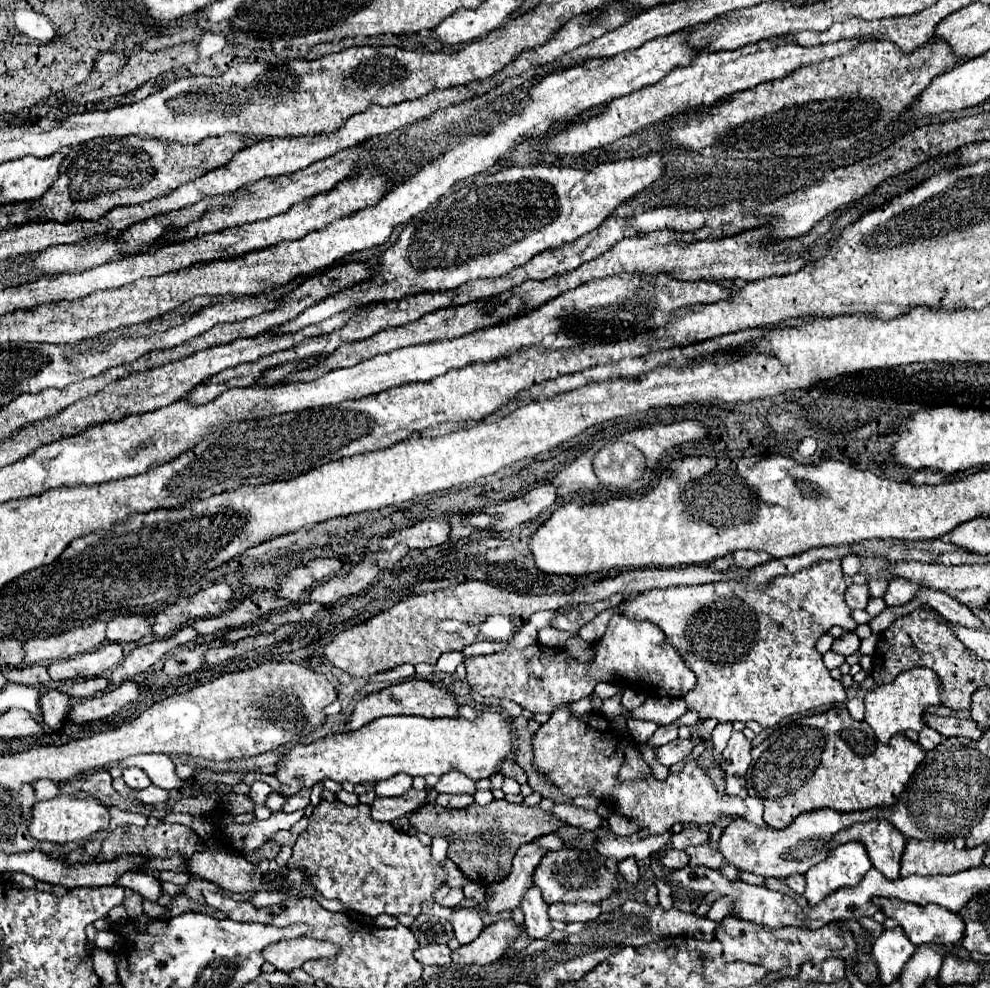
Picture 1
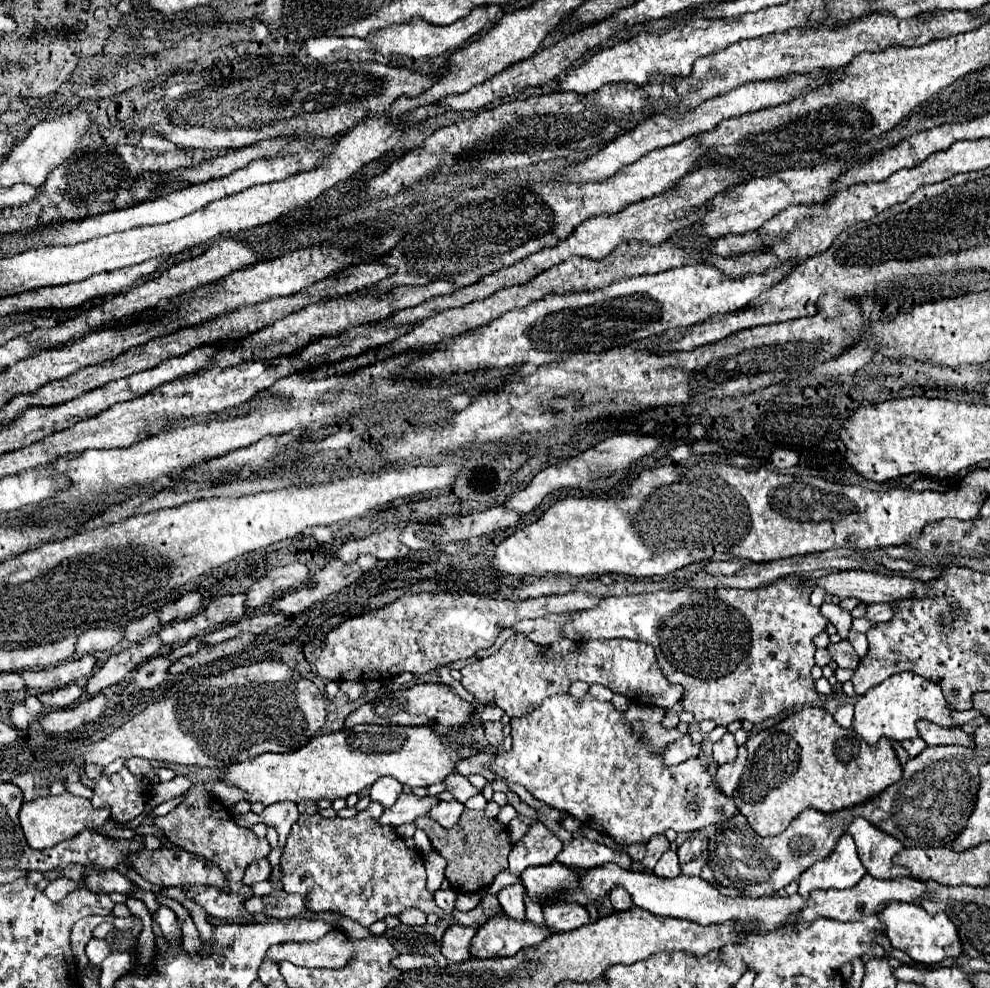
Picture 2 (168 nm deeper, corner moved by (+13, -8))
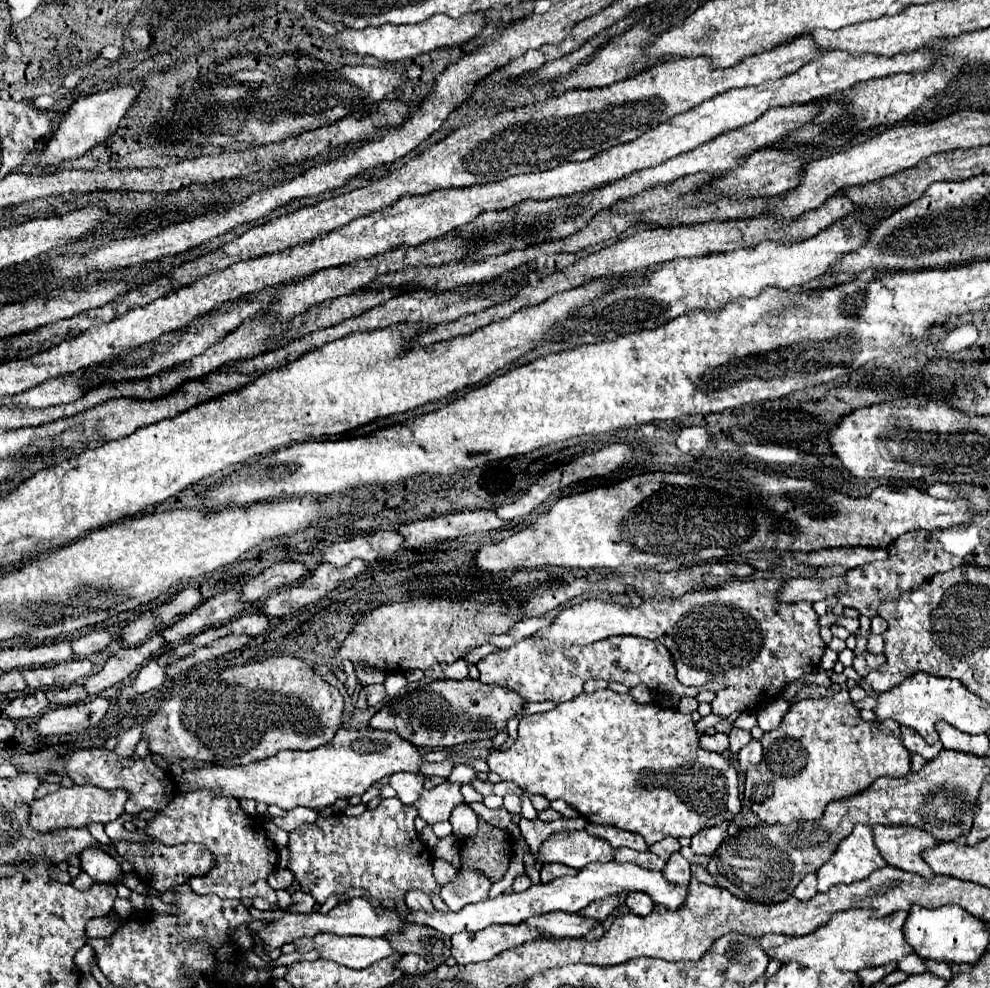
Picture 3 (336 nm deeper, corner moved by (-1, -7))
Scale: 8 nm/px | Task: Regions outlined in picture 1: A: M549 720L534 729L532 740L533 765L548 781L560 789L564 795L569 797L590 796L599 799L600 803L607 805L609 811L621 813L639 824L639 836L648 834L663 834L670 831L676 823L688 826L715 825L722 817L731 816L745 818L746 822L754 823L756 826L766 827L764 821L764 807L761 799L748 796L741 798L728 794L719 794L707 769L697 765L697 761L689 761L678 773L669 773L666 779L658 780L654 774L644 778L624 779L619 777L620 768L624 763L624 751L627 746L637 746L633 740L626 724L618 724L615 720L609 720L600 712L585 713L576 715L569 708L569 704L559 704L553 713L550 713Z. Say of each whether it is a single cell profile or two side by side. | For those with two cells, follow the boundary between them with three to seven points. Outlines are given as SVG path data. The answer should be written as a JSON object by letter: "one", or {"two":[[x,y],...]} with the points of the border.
{"A":"one"}

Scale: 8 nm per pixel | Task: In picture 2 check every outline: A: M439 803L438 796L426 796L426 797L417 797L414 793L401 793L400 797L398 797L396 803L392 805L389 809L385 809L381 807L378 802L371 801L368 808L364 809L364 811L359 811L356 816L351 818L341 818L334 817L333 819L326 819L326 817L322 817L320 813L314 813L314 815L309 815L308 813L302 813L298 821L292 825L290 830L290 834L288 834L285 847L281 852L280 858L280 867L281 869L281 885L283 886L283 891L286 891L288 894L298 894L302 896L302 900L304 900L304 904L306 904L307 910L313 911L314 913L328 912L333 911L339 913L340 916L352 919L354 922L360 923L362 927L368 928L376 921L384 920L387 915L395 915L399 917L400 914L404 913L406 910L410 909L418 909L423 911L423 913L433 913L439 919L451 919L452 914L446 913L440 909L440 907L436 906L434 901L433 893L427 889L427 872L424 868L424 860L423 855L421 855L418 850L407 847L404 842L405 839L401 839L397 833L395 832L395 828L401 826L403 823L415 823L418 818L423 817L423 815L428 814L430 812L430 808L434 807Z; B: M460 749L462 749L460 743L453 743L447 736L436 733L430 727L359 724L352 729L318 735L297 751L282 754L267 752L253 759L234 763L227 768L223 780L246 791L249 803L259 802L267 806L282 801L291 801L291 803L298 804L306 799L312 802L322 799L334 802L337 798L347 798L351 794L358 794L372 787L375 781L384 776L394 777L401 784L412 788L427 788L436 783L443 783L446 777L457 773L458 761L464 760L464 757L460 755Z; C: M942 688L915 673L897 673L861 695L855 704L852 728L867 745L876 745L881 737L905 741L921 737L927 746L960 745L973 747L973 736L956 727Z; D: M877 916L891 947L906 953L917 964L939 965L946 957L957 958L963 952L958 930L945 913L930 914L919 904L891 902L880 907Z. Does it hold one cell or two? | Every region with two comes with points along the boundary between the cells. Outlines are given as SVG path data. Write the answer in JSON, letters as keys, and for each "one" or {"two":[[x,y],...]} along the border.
{"A":{"two":[[384,808],[376,822],[379,825],[389,825],[394,828]]},"B":"one","C":{"two":[[954,726],[941,726],[929,720],[921,719],[915,723],[919,735]]},"D":"one"}

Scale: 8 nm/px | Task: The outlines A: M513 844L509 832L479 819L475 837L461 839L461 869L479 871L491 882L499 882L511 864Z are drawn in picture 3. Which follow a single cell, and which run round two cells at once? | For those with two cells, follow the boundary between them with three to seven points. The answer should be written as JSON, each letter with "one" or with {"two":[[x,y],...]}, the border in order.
{"A":"one"}

